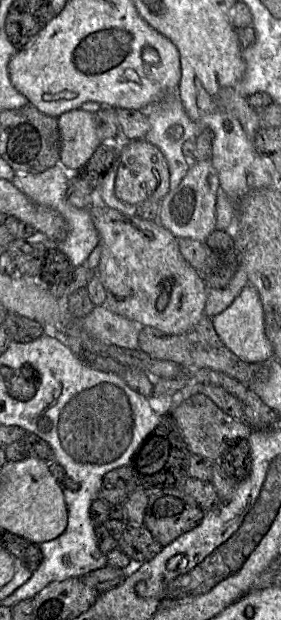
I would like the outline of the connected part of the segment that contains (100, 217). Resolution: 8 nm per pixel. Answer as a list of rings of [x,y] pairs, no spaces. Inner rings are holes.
[[[98,201],[90,207],[90,214],[100,236],[101,257],[96,276],[106,291],[106,307],[139,326],[150,326],[168,334],[183,334],[197,324],[204,314],[208,287],[203,276],[185,260],[177,238],[158,221],[126,216]],[[156,293],[160,297],[155,301]]]

